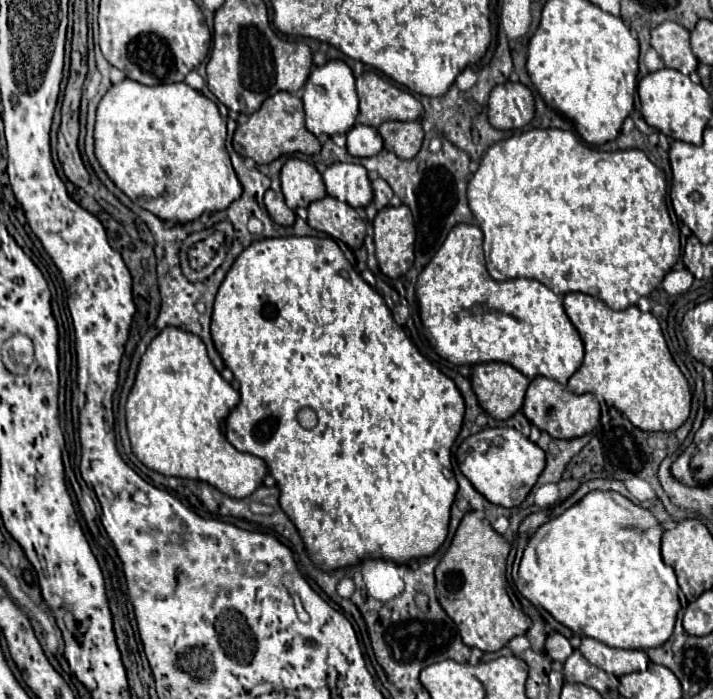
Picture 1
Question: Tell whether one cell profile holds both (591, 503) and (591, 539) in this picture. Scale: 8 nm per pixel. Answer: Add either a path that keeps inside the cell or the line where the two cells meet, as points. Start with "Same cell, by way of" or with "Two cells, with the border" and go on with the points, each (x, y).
Same cell, by way of (592, 523)

